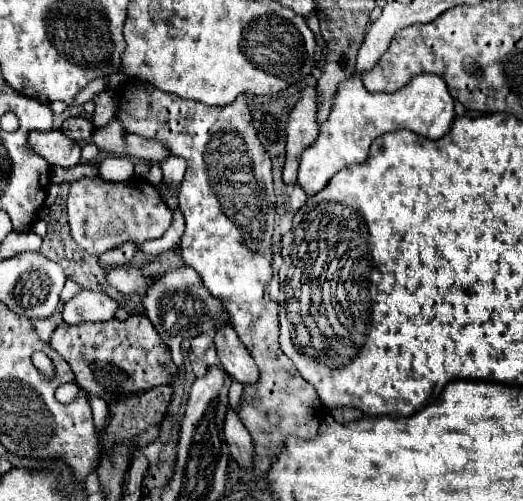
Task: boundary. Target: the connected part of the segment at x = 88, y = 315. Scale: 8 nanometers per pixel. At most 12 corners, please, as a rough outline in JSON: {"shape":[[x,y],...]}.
{"shape":[[82,290],[62,308],[66,324],[106,322],[118,304]]}

